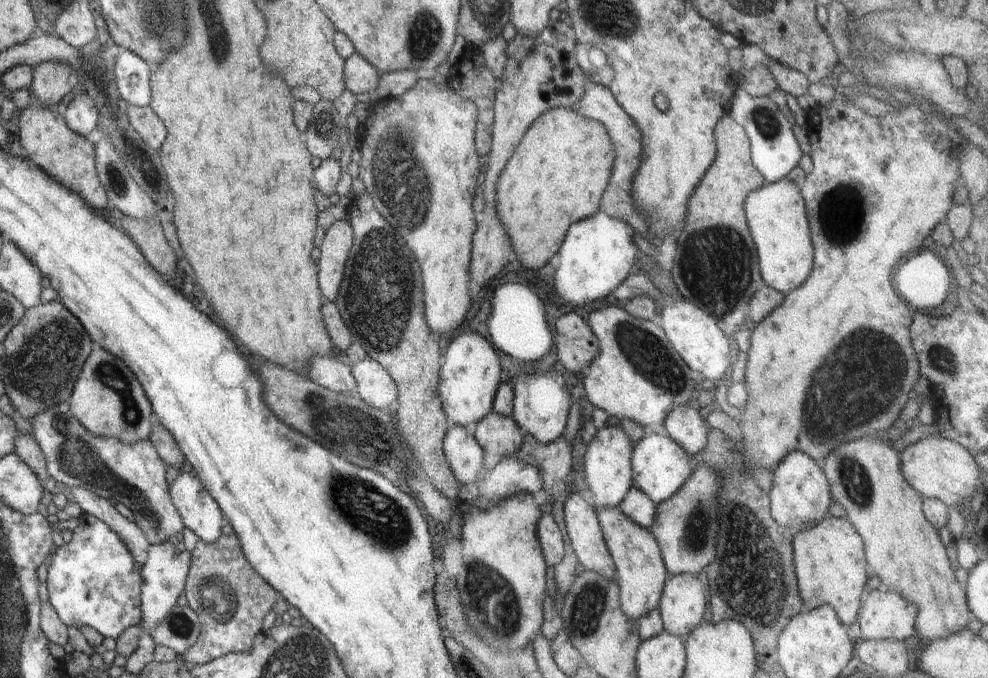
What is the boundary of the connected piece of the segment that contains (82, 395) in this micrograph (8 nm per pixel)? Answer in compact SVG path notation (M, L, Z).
M96 348L92 360L84 364L84 376L80 376L69 400L69 408L78 422L94 436L118 438L124 444L146 440L151 435L154 409L142 390L134 372L118 356Z

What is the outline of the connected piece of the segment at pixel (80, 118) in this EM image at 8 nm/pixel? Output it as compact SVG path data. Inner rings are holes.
M85 91L76 94L68 106L61 109L64 120L67 121L68 128L84 136L92 138L95 134L98 122L99 112L94 104L94 100L86 94Z

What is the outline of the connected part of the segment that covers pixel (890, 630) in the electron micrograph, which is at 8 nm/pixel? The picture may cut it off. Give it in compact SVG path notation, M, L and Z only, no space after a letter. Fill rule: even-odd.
M881 587L862 597L858 611L859 642L866 640L906 640L917 635L918 608L902 594Z

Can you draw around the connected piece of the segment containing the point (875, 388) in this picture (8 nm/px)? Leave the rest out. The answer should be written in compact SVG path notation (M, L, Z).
M836 94L828 106L822 103L807 110L806 120L808 140L810 140L810 155L814 168L805 175L800 184L802 198L806 204L806 212L811 230L813 244L813 264L808 278L802 286L785 295L780 306L777 306L764 320L755 325L750 337L750 350L748 350L748 368L746 368L746 388L748 388L748 402L746 408L740 410L740 438L733 440L734 448L738 456L742 458L748 472L753 472L752 466L764 466L774 468L789 452L804 452L812 460L823 463L830 452L834 452L840 444L862 438L870 432L888 430L892 422L900 416L904 406L913 394L912 386L918 380L918 360L910 344L910 310L908 306L896 296L892 288L892 270L894 264L904 256L906 252L916 252L924 238L934 230L938 222L947 217L953 204L954 192L962 182L960 174L960 156L968 148L967 138L960 133L952 122L952 115L944 111L938 104L930 104L920 94L912 94L912 103L905 102L892 116L872 116L858 108L844 94Z

